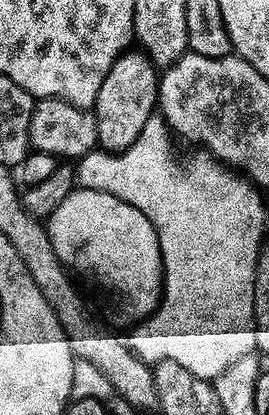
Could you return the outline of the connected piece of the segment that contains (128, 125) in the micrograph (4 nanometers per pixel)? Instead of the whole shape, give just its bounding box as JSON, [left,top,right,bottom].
[94,48,158,152]

